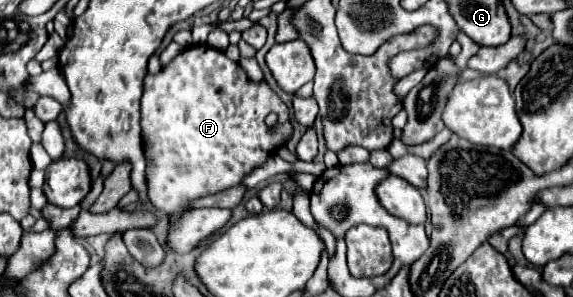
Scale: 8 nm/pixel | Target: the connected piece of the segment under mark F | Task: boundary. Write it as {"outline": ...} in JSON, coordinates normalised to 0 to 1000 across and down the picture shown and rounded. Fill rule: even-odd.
{"outline":[[[361,152],[330,158],[309,185],[298,219],[281,232],[274,253],[253,259],[253,306],[246,327],[246,428],[257,468],[257,630],[260,677],[274,710],[309,717],[330,677],[358,657],[372,657],[396,630],[410,630],[421,603],[462,549],[476,508],[501,481],[511,434],[497,347],[469,300],[466,279],[442,279],[417,212],[403,205],[389,172]],[[480,374],[487,414],[480,434],[462,421],[462,394]]]}

